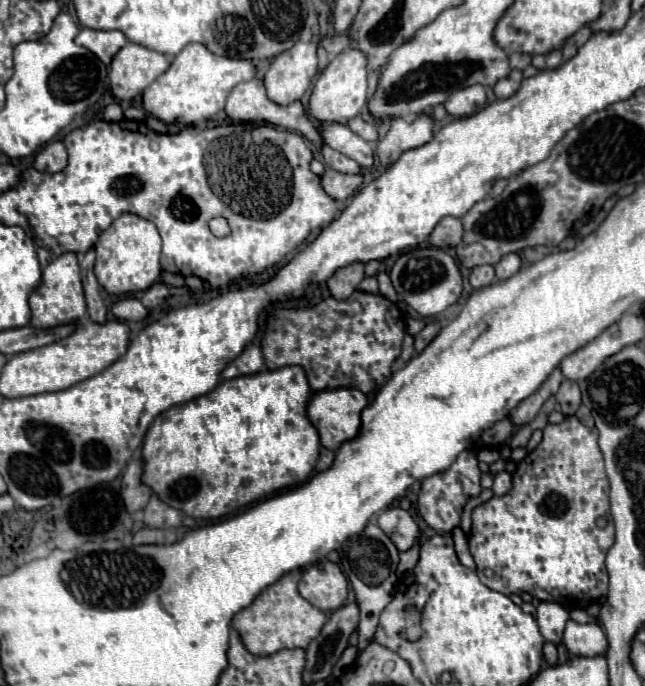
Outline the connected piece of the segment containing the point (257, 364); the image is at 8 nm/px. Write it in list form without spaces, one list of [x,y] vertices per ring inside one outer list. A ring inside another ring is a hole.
[[[248,345],[224,371],[224,379],[234,379],[240,375],[254,375],[264,369],[264,355],[260,345]]]

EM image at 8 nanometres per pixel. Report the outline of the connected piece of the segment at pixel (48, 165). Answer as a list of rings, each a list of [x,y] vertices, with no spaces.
[[[62,141],[48,143],[34,159],[36,171],[46,171],[46,173],[62,171],[66,163],[68,163],[68,155],[66,155],[66,147]]]

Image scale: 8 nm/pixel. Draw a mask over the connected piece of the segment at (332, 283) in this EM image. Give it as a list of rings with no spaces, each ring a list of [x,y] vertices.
[[[352,263],[348,267],[338,269],[330,279],[328,279],[328,291],[334,299],[348,299],[364,279],[364,265],[362,263]]]

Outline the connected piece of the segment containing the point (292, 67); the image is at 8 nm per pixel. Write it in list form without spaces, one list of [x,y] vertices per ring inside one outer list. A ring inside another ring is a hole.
[[[296,43],[292,49],[280,53],[264,75],[268,99],[280,105],[300,101],[310,89],[318,71],[318,57],[314,43]]]

